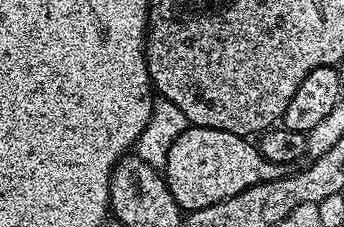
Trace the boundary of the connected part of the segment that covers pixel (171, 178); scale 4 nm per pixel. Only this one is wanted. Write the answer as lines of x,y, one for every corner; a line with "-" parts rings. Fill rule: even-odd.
193,125
174,140
162,173
181,211
210,208
210,204
238,196
238,192
265,181
266,163
259,145
248,142
251,141
242,134

